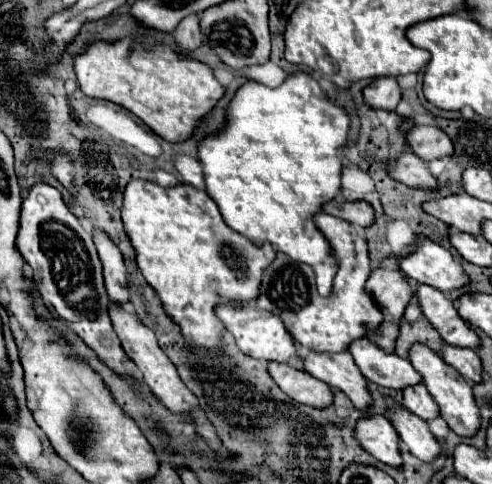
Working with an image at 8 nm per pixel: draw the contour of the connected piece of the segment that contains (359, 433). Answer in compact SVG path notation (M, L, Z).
M363 416L355 422L355 440L373 454L377 460L389 464L389 466L401 466L401 456L399 456L399 436L391 422L381 416Z

